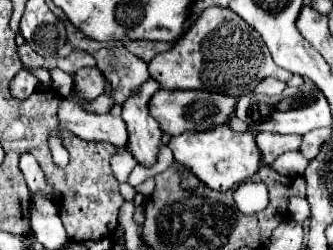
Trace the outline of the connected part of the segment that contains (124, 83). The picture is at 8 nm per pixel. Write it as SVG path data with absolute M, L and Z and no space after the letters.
M66 23L68 39L76 49L84 49L96 57L98 69L104 73L104 77L112 85L112 95L118 105L124 103L124 99L142 85L148 75L148 65L140 57L132 55L124 41L96 41L86 37L82 31L74 29L72 23Z

